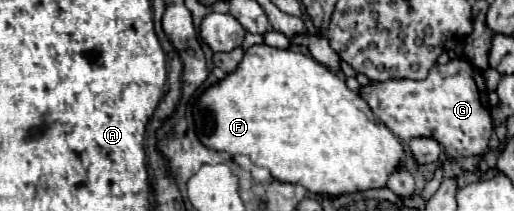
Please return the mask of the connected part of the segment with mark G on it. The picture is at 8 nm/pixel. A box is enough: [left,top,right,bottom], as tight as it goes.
[360,57,494,157]

